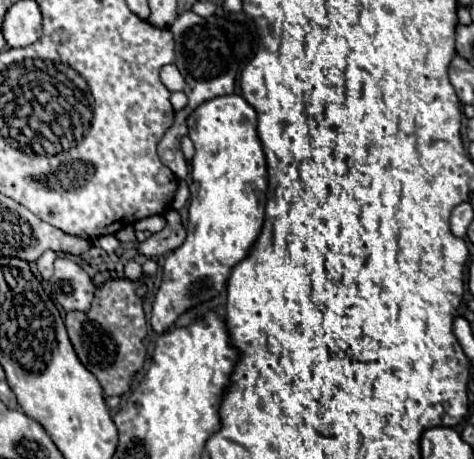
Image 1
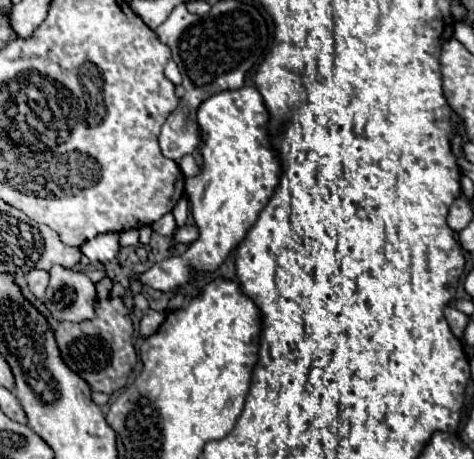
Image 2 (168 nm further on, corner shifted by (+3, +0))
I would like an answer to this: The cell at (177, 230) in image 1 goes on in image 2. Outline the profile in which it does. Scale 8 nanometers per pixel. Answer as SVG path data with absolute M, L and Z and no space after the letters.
M180 226L180 228L174 230L172 240L174 240L176 244L190 244L192 240L196 240L196 236L198 236L196 226Z

